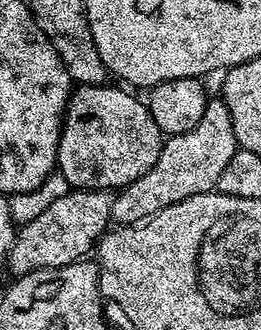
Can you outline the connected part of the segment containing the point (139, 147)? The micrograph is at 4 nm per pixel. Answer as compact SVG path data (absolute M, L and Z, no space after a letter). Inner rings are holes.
M110 85L78 86L66 101L56 170L75 190L117 192L132 180L140 180L162 151L164 135L156 128L149 105L134 95L137 93Z

